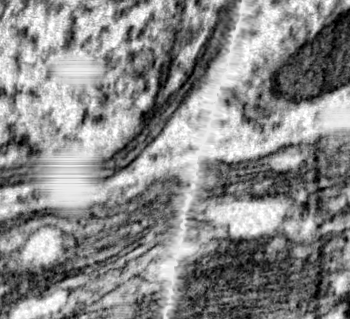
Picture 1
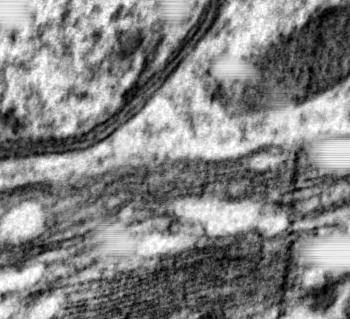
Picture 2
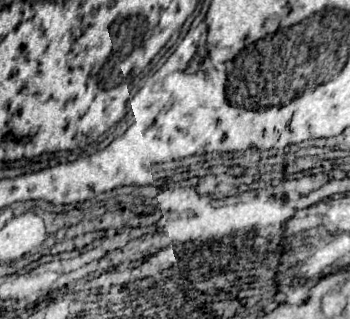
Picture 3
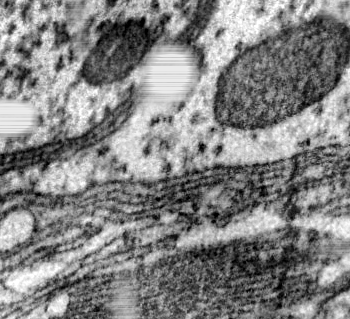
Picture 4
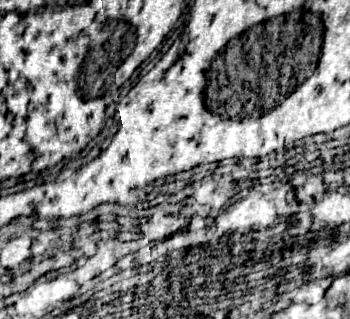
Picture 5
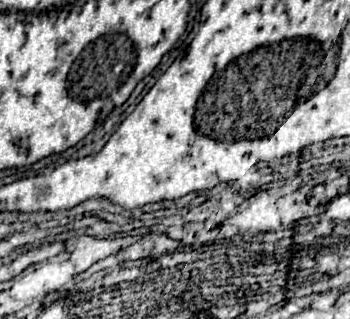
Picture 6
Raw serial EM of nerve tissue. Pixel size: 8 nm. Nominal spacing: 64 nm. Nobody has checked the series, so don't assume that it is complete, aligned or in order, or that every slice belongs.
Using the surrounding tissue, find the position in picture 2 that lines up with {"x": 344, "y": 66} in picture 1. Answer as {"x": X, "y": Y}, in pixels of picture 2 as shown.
{"x": 330, "y": 65}

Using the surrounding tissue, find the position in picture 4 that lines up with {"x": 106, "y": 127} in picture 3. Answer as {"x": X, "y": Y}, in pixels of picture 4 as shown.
{"x": 104, "y": 117}

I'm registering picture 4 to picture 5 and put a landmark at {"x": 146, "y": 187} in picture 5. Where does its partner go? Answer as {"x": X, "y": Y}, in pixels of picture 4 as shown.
{"x": 154, "y": 192}

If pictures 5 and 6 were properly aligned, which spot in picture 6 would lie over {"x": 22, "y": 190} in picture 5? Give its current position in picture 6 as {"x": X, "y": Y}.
{"x": 9, "y": 180}

